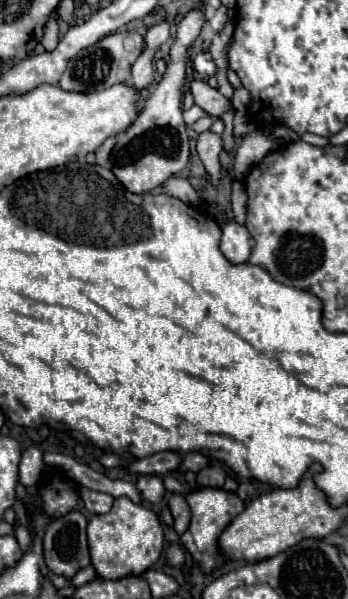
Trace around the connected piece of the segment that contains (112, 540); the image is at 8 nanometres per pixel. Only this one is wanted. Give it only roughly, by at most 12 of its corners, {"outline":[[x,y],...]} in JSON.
{"outline":[[129,498],[87,524],[91,564],[107,580],[159,560],[157,514]]}

